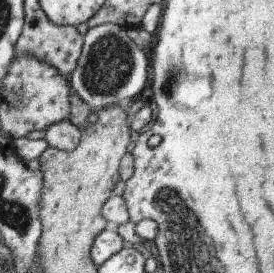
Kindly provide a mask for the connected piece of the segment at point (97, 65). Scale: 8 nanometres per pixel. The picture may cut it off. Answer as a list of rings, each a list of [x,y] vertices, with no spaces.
[[[106,23],[91,29],[83,29],[82,50],[67,82],[71,92],[95,112],[111,106],[128,105],[137,99],[145,86],[148,69],[150,66],[147,52],[140,48],[137,42],[129,39],[125,29]]]

